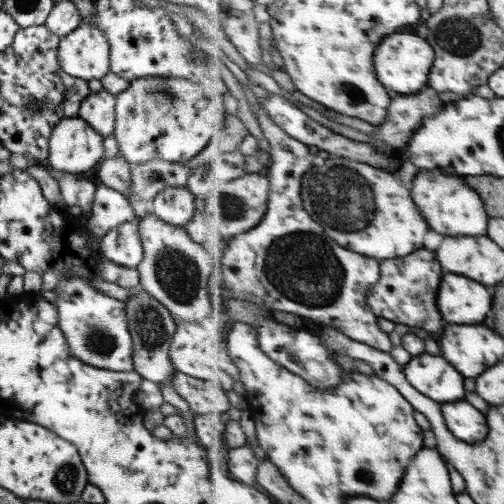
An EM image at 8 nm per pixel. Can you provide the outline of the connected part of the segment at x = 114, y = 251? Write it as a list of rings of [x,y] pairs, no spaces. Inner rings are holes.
[[[137,219],[112,229],[103,236],[100,250],[110,263],[120,267],[137,268],[143,260],[143,247]]]

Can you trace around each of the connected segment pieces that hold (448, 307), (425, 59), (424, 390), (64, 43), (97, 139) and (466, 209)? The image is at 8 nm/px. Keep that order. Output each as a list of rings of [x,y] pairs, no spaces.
[[[446,274],[440,292],[444,318],[454,324],[480,324],[494,308],[494,294],[478,280]]]
[[[416,32],[391,34],[380,46],[380,52],[376,52],[376,68],[380,72],[380,80],[384,80],[384,86],[388,90],[400,94],[418,94],[424,86],[428,86],[426,82],[430,82],[434,62],[436,62],[434,46]]]
[[[416,356],[405,366],[408,380],[420,393],[441,403],[466,400],[466,378],[442,356]]]
[[[80,23],[72,32],[60,39],[57,48],[57,57],[60,68],[65,73],[84,80],[102,80],[109,70],[110,48],[104,32],[93,24]]]
[[[78,116],[62,119],[49,138],[49,157],[46,165],[64,173],[80,174],[92,170],[104,158],[103,136]]]
[[[419,171],[414,179],[414,196],[420,210],[434,230],[446,236],[486,236],[489,234],[491,215],[483,196],[470,188],[460,175],[444,171]]]

